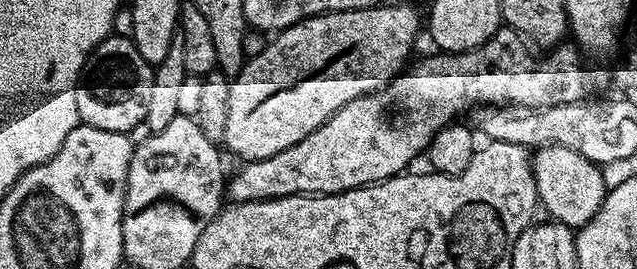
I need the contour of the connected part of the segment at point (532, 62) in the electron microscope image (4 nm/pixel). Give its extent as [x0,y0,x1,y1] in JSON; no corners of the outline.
[225,28,590,203]

